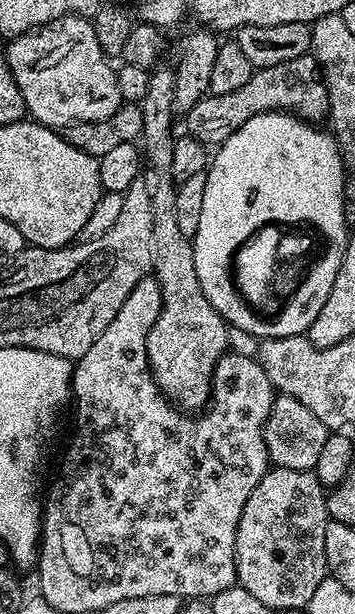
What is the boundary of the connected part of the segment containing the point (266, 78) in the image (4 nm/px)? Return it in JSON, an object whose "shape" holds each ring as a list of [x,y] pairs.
{"shape":[[[313,53],[304,56],[296,56],[296,60],[284,60],[284,64],[272,64],[255,69],[254,75],[236,92],[224,92],[223,94],[207,93],[205,98],[192,107],[191,110],[185,111],[186,126],[189,137],[200,140],[208,148],[217,148],[230,139],[233,134],[248,120],[252,120],[258,114],[268,114],[271,112],[285,112],[295,115],[302,119],[303,122],[311,124],[321,123],[327,117],[329,112],[329,94],[323,78],[322,69]]]}

